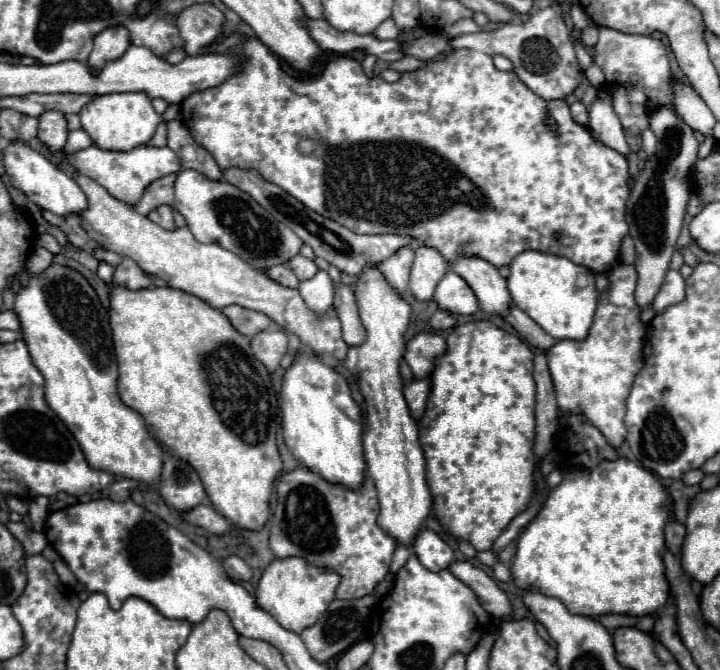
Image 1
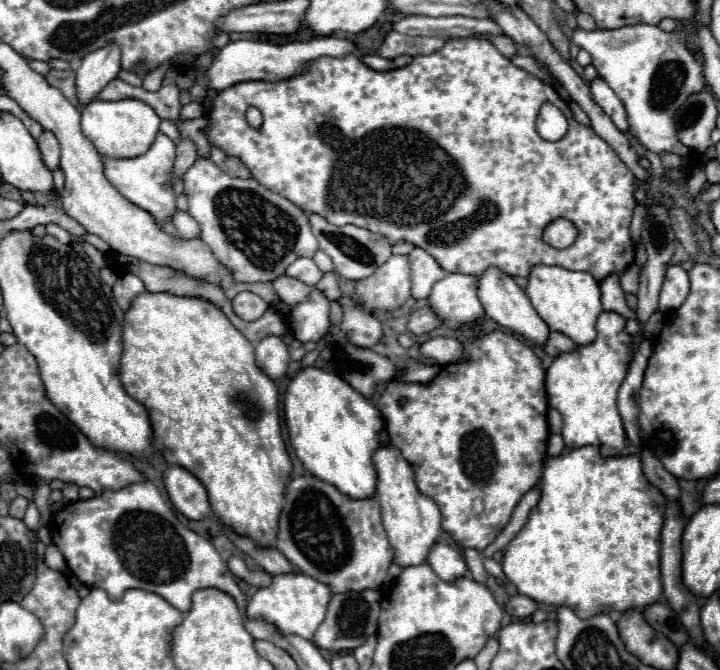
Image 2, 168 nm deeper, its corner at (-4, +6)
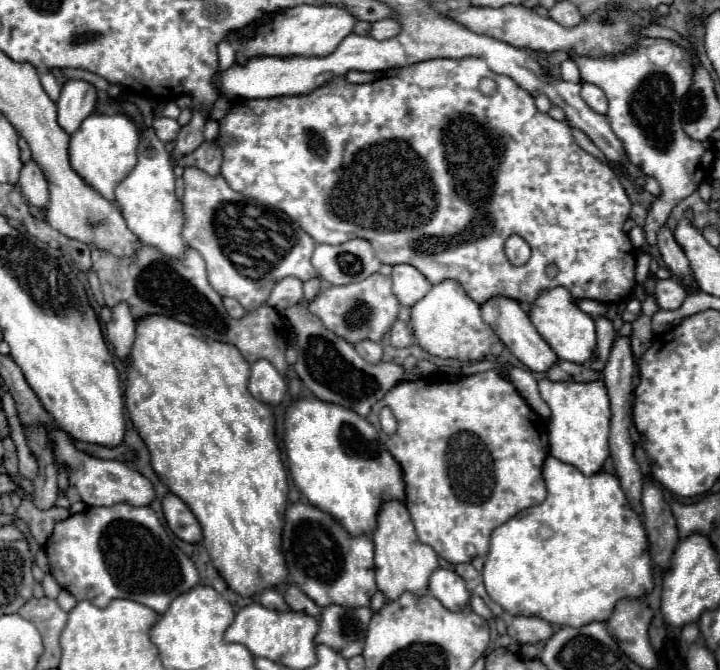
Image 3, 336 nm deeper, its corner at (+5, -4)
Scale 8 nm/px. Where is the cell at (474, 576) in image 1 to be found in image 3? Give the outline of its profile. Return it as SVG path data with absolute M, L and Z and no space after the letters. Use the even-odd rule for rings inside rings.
M514 617L514 623L508 627L508 635L518 641L520 645L530 645L538 641L548 641L550 635L554 635L554 629L548 621L538 617Z

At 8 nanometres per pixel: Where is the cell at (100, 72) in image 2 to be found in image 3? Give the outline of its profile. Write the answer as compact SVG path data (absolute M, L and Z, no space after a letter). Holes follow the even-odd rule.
M70 79L62 87L62 95L56 103L58 107L58 125L72 135L80 123L94 111L98 101L98 91L88 81Z

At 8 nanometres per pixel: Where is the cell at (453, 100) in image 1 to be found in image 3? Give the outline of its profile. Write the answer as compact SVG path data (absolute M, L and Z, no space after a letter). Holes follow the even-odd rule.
M478 57L466 59L432 59L404 67L394 77L382 77L372 83L352 85L344 77L334 77L330 83L314 89L308 95L298 97L276 97L276 99L246 99L236 101L228 115L220 119L218 143L224 151L224 161L220 175L228 185L246 195L248 199L258 199L260 203L278 207L290 219L294 219L316 243L338 245L354 237L362 237L372 243L374 253L380 263L398 265L408 263L416 267L430 283L440 283L444 279L458 281L470 299L478 305L492 297L508 297L514 301L534 303L536 297L554 287L566 287L574 299L594 299L600 303L620 303L632 297L634 269L636 269L636 249L632 247L628 235L622 231L622 223L630 217L630 199L616 175L616 171L600 163L590 153L582 151L572 137L572 127L566 121L556 121L546 113L540 113L534 105L534 97L518 87L510 77L496 75ZM512 235L520 235L528 241L532 255L522 267L512 267L504 255L504 241Z

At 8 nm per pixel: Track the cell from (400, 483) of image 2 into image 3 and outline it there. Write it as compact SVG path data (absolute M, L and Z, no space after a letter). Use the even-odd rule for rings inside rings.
M398 501L384 503L384 507L378 513L378 527L376 527L374 535L372 535L372 541L374 541L374 551L376 551L376 557L374 557L374 563L376 563L376 587L378 587L378 591L384 593L386 601L398 599L404 591L410 591L412 595L424 595L428 591L428 579L438 569L438 557L436 557L432 547L418 541L412 519L410 519L410 513L402 503L398 503Z

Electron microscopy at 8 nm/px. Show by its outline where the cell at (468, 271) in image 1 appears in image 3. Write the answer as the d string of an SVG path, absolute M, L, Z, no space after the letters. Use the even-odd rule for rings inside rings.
M494 297L494 299L490 299L490 301L486 301L482 305L482 317L496 331L496 335L504 341L504 345L512 351L512 355L520 363L524 363L530 371L534 371L534 373L546 373L550 367L554 367L554 363L558 363L556 353L540 337L540 333L530 323L528 315L522 311L522 307L520 307L518 301L512 301L512 299L506 299L506 297Z

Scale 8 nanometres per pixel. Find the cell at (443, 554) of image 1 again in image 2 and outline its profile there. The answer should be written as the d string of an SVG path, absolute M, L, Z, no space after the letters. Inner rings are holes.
M433 543L431 553L427 555L427 563L443 581L455 581L457 577L467 573L467 565L461 551L455 551L447 543Z

